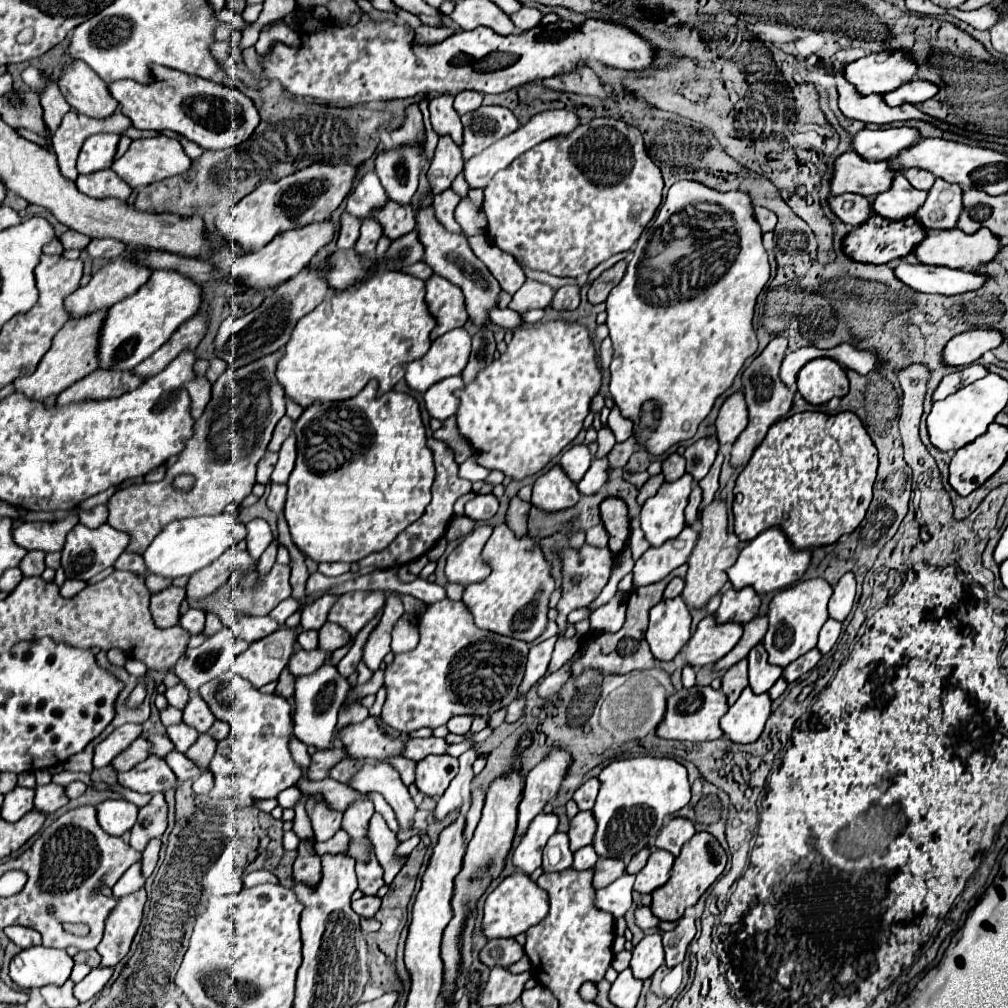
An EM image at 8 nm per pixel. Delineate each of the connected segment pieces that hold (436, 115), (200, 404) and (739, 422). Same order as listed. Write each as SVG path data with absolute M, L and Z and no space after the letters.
M438 96L430 102L430 122L438 136L450 136L458 146L462 146L462 122L452 106L454 98Z
M196 376L194 380L186 382L186 390L190 394L190 414L194 420L198 420L210 400L212 384L204 376Z
M742 392L732 394L720 408L720 414L716 418L716 438L720 446L724 444L734 444L740 432L748 424L748 410L746 410L746 400Z

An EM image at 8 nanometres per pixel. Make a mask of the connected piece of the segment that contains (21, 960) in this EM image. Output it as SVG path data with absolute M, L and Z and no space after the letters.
M26 948L10 962L10 978L24 990L48 984L64 984L72 972L74 960L60 948Z

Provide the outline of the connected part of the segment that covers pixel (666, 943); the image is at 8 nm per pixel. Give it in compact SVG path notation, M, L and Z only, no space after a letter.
M692 910L680 918L678 926L672 932L662 934L662 946L664 946L668 968L674 968L684 960L688 944L692 942L694 934L696 934L696 928L694 928L694 912Z

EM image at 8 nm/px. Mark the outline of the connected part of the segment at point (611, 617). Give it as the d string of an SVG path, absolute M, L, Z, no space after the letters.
M616 592L610 602L594 610L589 618L588 636L616 633L626 618L626 592Z

